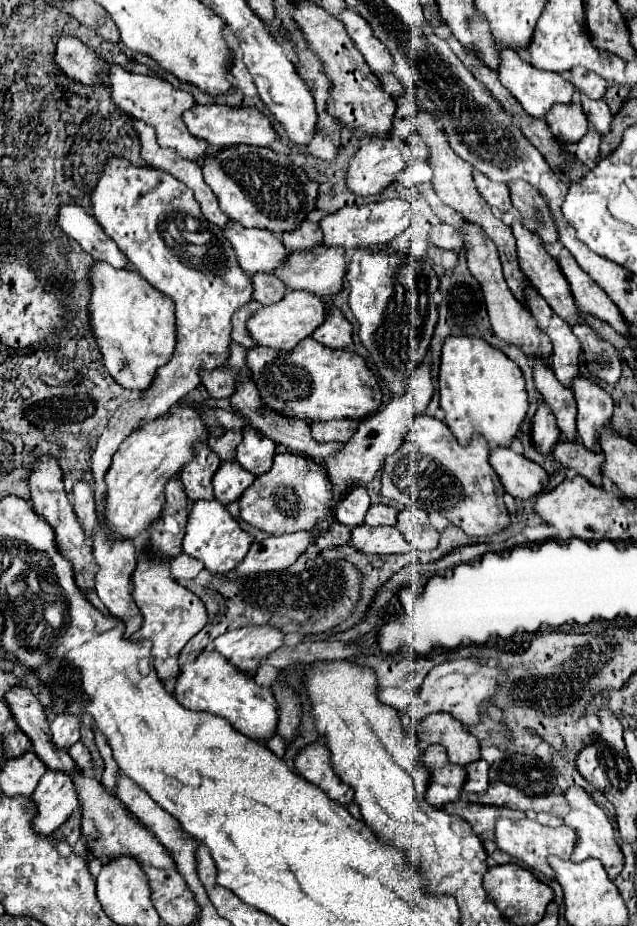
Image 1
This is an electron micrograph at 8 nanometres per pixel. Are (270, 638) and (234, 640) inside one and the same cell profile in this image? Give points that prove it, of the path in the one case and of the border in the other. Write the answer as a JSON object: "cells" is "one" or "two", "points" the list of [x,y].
{"cells":"one","points":[[240,635]]}

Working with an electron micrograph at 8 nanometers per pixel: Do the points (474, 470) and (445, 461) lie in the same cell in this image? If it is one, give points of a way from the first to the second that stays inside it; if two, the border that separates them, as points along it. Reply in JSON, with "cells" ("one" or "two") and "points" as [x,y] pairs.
{"cells":"one","points":[[459,470]]}

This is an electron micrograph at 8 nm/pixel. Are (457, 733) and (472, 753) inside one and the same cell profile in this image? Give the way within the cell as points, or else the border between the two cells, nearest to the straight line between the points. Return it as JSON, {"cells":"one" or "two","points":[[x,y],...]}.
{"cells":"one","points":[[464,742]]}

